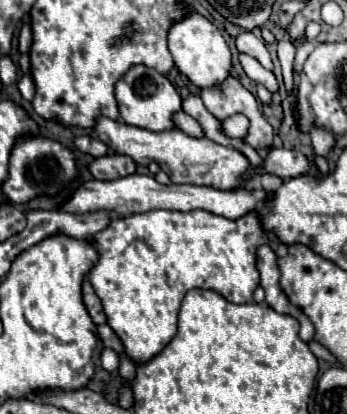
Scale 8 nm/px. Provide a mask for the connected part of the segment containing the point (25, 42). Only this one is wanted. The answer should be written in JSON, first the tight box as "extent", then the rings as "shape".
{"extent":[20,25,32,53],"shape":[[[22,25],[20,29],[20,53],[28,53],[32,45],[32,29],[30,25]]]}

